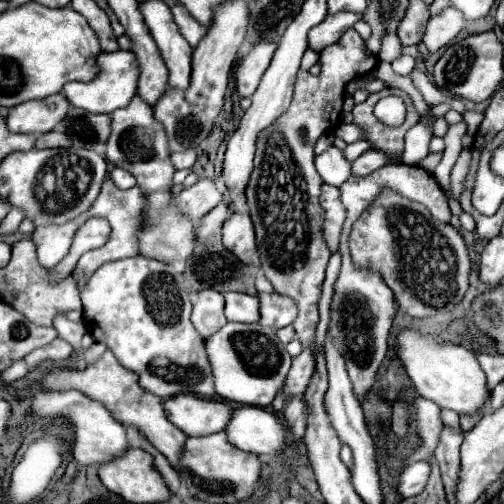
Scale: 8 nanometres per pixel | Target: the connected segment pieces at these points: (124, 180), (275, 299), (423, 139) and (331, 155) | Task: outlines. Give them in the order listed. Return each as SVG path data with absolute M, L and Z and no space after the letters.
M112 168L110 178L112 178L114 184L116 184L118 188L122 188L122 190L128 190L128 188L134 188L134 186L136 186L136 180L134 180L126 170L122 170L122 168Z
M262 292L260 298L260 324L268 328L284 328L296 320L296 302L290 296L278 294L278 292Z
M430 114L430 124L420 120L416 126L412 126L406 132L406 148L402 154L404 164L418 164L420 160L424 160L428 156L428 142L432 138L432 124L434 124L434 116Z
M330 146L326 152L316 156L316 170L326 184L342 186L352 176L352 162L346 160L344 150Z

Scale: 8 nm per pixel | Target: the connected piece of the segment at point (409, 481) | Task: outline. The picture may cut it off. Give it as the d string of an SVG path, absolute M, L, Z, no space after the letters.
M414 462L408 468L404 468L404 472L400 476L400 484L398 484L400 496L410 498L410 496L420 494L428 482L428 476L430 476L428 462Z

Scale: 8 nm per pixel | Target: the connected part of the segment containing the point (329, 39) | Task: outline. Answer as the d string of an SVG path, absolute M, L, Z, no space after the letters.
M336 12L336 14L328 14L326 20L322 24L318 24L316 28L312 28L312 32L308 34L308 44L314 50L324 50L328 44L334 44L336 40L340 40L340 36L354 28L354 24L362 20L360 12Z

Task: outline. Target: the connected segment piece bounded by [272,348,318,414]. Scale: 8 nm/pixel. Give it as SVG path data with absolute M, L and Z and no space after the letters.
M304 348L300 356L296 356L292 360L292 368L288 372L288 378L284 382L284 388L280 392L280 396L276 396L276 400L272 402L272 410L278 414L284 408L284 396L286 394L304 394L304 390L308 388L314 372L316 372L316 348Z

